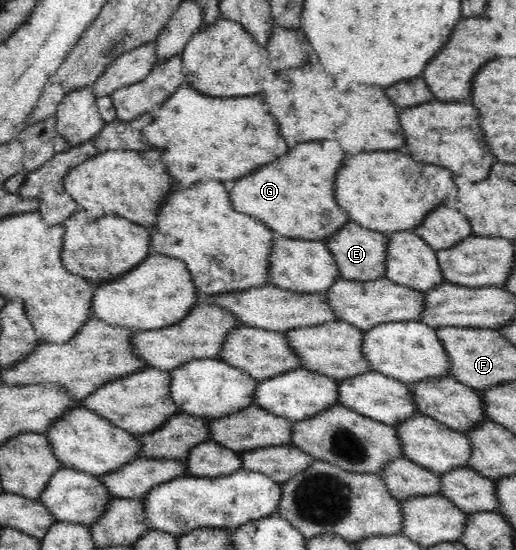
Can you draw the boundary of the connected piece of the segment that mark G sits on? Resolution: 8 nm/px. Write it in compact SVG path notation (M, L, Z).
M337 140L299 143L281 159L275 159L265 167L239 177L229 191L233 209L262 221L281 237L323 240L350 220L334 199L333 181L341 159L347 159L347 156Z

